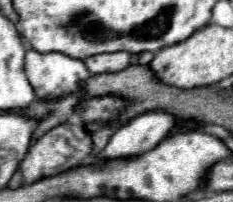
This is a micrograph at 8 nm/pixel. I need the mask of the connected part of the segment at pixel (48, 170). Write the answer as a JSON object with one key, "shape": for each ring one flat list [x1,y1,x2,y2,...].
{"shape":[[59,124,53,130,45,132,39,140,33,142,33,146,29,148,25,160,21,162,21,174,25,178,25,184,33,184,41,178,47,176,55,176,61,174,73,166,79,166,85,162,85,158,91,154,93,142,91,142,91,134,87,132,85,126,81,124]]}

